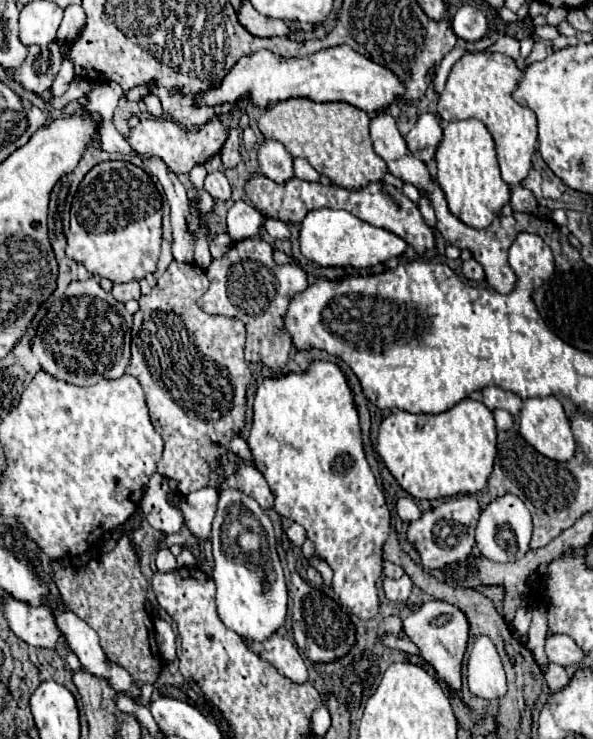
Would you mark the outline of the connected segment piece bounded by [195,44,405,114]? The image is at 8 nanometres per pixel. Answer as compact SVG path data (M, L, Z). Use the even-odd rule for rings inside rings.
M343 44L335 48L323 48L307 58L281 58L265 50L243 56L225 76L221 86L197 94L195 102L217 106L251 98L257 106L267 108L289 98L309 98L315 102L347 102L365 110L367 114L375 114L379 110L385 110L403 92L405 86L395 72L389 72L389 68L375 64L373 60L355 52L351 46Z

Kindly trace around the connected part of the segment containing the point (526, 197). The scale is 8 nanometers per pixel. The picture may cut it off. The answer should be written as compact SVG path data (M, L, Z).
M515 186L513 188L513 194L511 194L511 208L515 210L515 212L535 212L537 210L537 200L535 200L535 196L533 196L533 192L531 190L527 190L525 186Z

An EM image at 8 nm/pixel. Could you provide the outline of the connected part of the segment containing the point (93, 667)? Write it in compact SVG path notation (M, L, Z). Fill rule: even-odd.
M61 598L55 600L55 608L59 610L59 616L55 618L57 628L65 636L65 642L69 644L69 648L77 654L81 666L95 676L107 678L117 692L135 698L139 694L139 688L135 686L135 682L127 670L123 670L121 666L107 660L105 652L99 646L97 632L91 630L91 626L87 622L83 622L75 614L71 614L63 606Z

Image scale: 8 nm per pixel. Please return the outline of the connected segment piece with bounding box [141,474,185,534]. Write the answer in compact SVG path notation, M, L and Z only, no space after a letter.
M153 474L149 480L149 488L141 500L141 510L155 530L175 534L183 528L185 518L179 508L167 502L167 492L167 478L163 478L161 474Z

